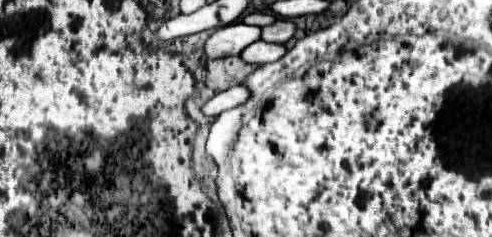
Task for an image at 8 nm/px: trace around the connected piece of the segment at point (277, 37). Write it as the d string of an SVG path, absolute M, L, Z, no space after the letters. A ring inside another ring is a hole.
M277 19L273 25L267 25L261 29L263 31L261 37L263 41L269 41L269 43L287 43L295 35L295 29L297 25L293 21Z

